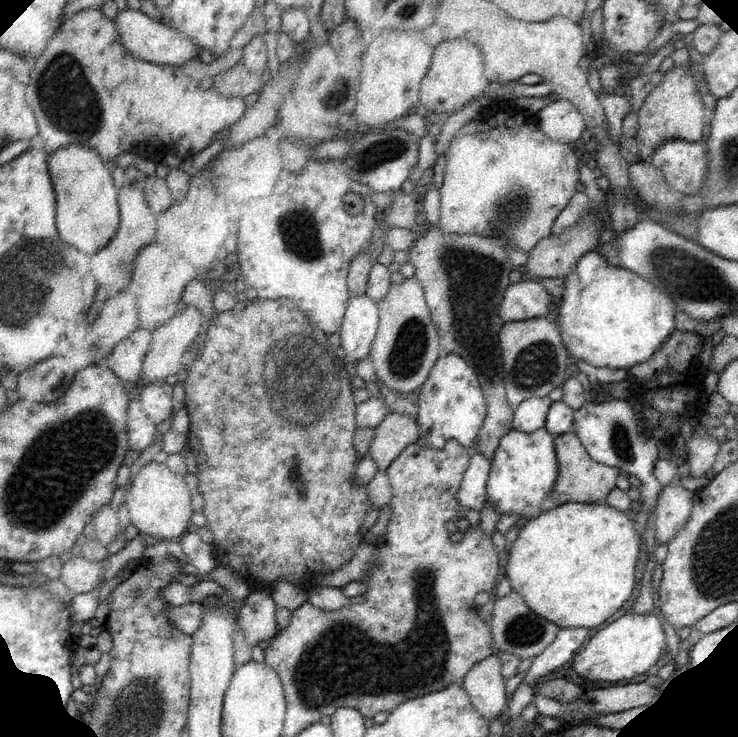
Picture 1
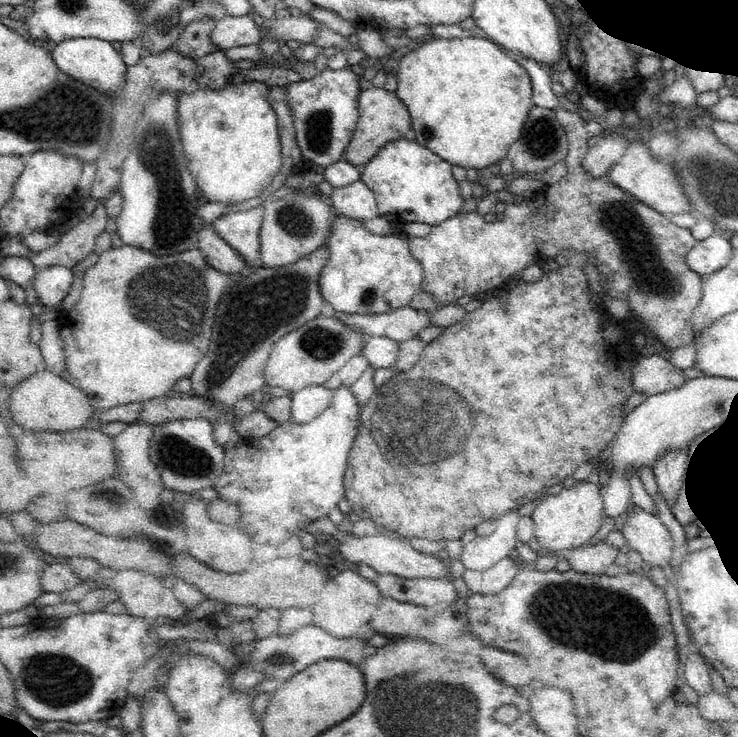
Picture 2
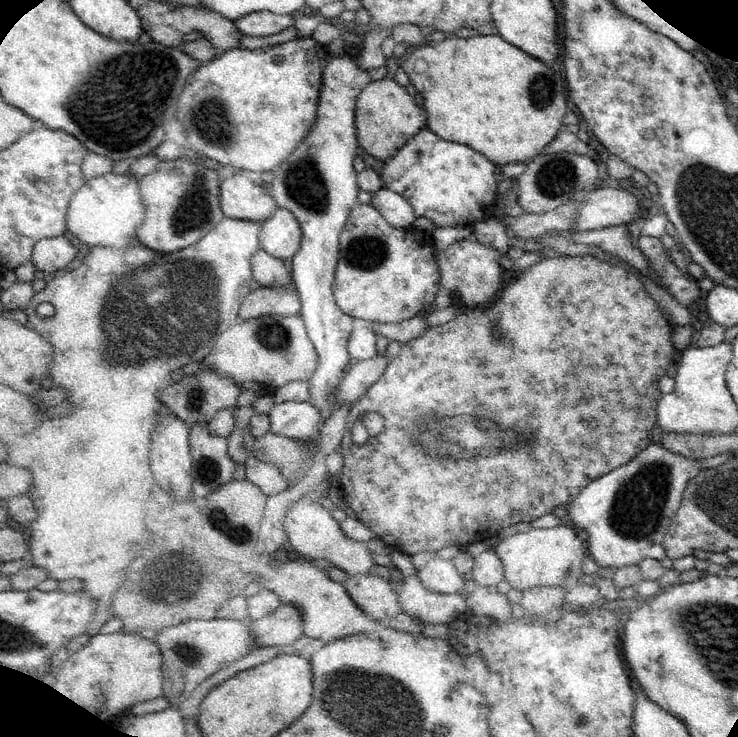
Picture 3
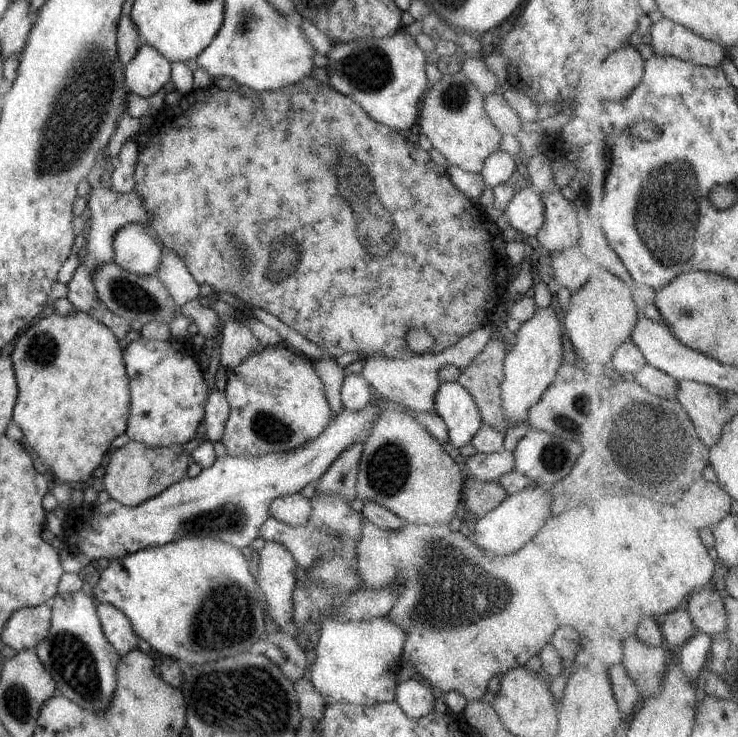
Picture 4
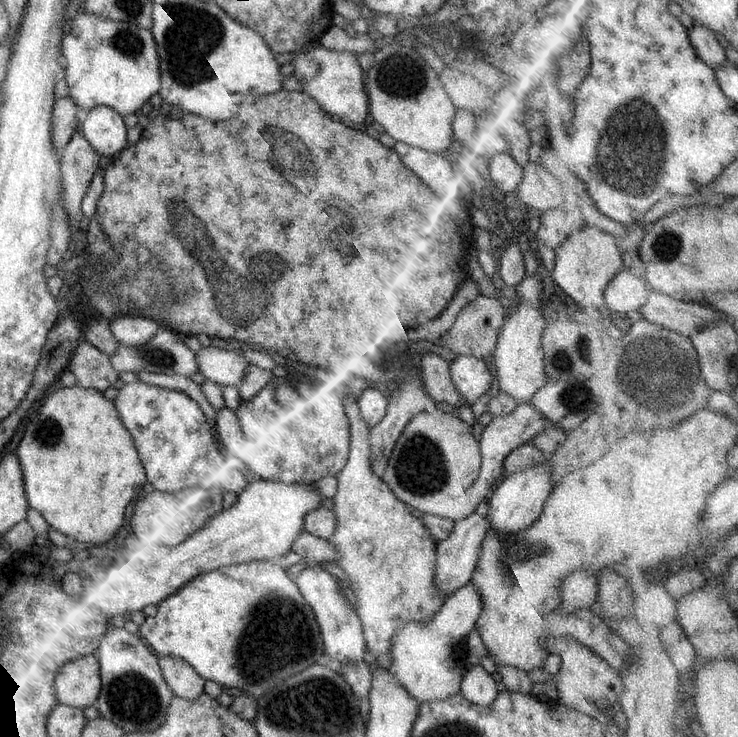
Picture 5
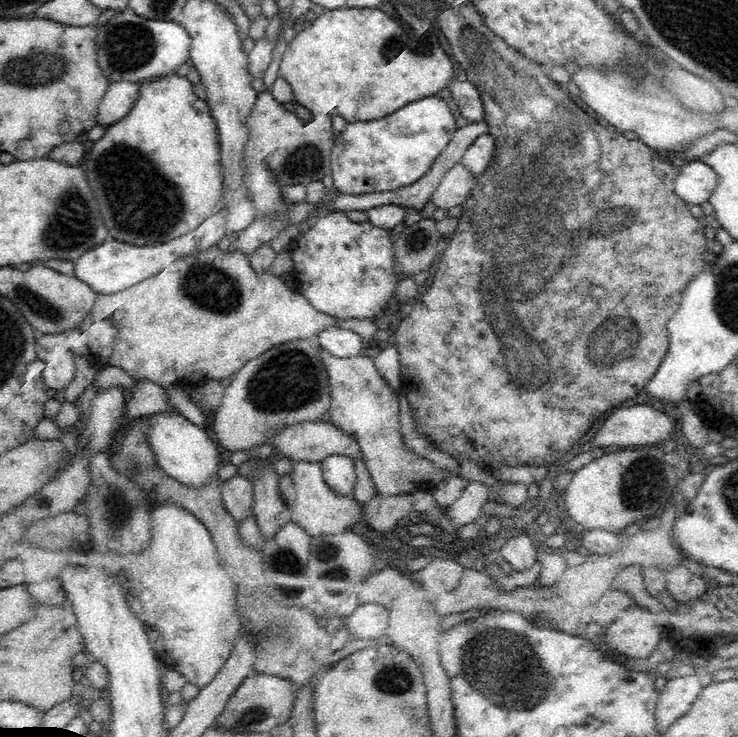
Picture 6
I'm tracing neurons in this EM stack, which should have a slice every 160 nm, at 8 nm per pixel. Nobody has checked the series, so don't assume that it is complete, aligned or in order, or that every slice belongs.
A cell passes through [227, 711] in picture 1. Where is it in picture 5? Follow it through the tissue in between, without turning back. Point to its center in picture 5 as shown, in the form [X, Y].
[108, 64]

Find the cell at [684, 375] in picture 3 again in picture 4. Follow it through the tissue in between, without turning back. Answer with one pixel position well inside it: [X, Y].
[256, 47]

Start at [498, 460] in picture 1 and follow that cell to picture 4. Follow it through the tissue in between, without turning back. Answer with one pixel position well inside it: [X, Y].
[168, 393]

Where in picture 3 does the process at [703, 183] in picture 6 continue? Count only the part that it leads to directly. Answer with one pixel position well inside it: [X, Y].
[727, 306]

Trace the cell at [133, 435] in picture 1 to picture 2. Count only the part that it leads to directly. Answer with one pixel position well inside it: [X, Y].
[494, 579]

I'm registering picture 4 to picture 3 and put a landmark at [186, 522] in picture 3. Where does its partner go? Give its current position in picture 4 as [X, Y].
[590, 459]

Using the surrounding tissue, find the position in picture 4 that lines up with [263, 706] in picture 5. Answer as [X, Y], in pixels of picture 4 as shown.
[195, 675]

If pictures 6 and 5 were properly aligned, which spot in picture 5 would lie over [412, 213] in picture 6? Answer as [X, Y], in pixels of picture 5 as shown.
[220, 392]

